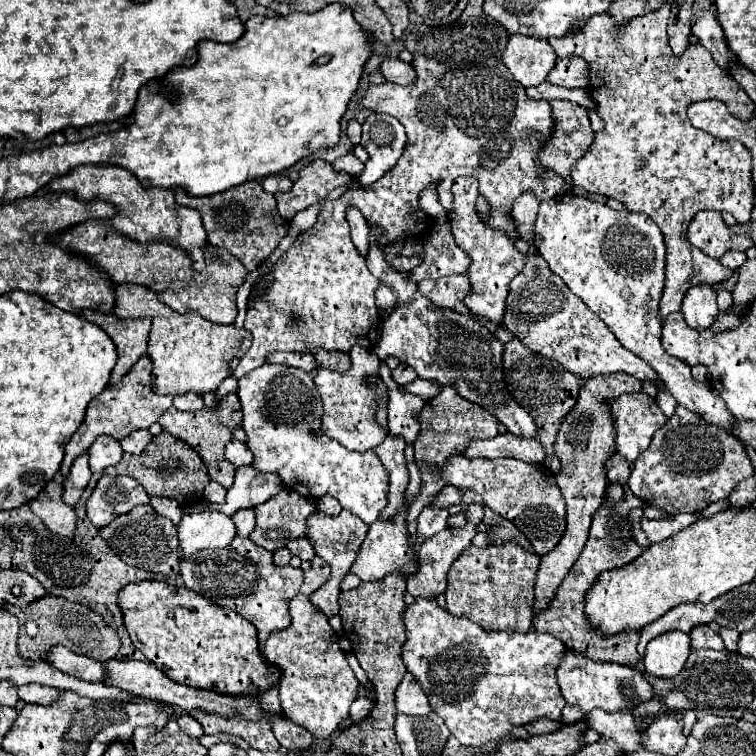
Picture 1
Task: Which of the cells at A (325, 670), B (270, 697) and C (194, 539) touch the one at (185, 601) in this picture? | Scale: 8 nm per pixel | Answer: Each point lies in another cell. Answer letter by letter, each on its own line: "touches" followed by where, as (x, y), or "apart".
A: touches (272, 662)
B: touches (267, 689)
C: apart

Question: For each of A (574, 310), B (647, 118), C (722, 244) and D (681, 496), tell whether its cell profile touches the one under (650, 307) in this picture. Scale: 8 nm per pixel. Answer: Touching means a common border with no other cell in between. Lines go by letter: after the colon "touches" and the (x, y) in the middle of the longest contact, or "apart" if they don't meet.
A: touches (588, 307)
B: touches (665, 254)
C: apart
D: touches (706, 419)

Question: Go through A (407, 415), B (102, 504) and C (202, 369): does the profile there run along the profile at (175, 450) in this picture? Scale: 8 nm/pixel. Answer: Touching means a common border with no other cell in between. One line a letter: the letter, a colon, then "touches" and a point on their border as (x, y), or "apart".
A: apart
B: touches (132, 478)
C: apart

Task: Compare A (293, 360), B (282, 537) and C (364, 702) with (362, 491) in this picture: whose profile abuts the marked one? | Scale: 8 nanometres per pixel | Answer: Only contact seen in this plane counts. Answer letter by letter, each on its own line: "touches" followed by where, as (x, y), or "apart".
A: touches (289, 366)
B: touches (299, 494)
C: apart

